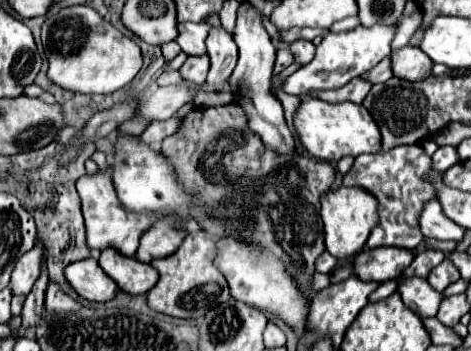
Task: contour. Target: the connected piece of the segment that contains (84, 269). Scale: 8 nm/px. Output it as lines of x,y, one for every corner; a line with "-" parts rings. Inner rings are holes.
94,257
70,263
64,269
64,275
72,289
86,301
110,301
118,289
114,279
104,275

